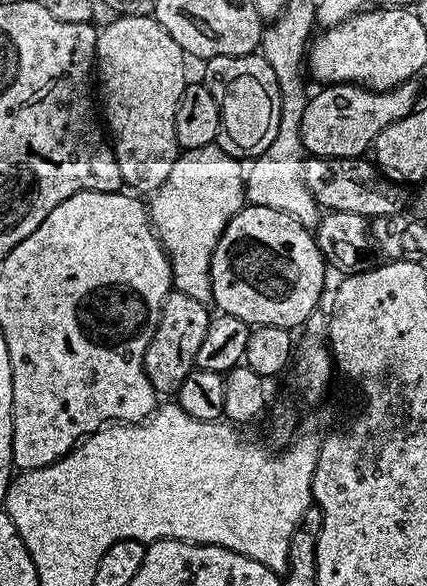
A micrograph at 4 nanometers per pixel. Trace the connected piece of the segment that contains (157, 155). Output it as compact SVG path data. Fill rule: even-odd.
M152 16L120 17L117 21L105 24L99 29L96 38L95 71L98 73L99 95L100 92L104 95L102 120L110 133L112 149L116 151L118 170L122 170L125 185L133 193L153 194L159 190L170 176L170 170L182 152L176 137L176 115L178 102L186 87L184 60L186 61L186 53Z

